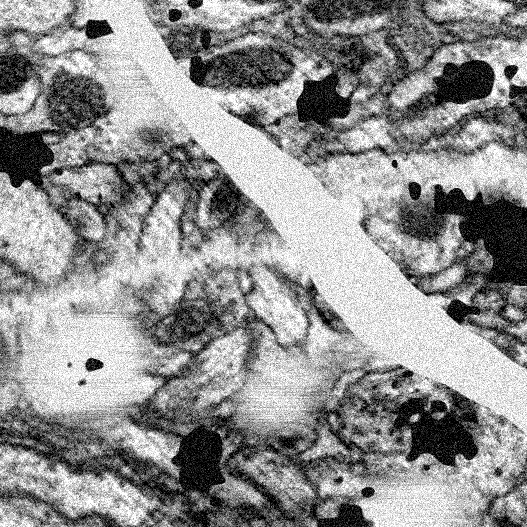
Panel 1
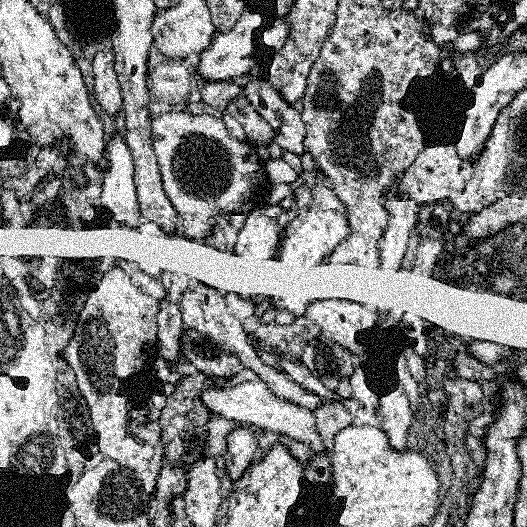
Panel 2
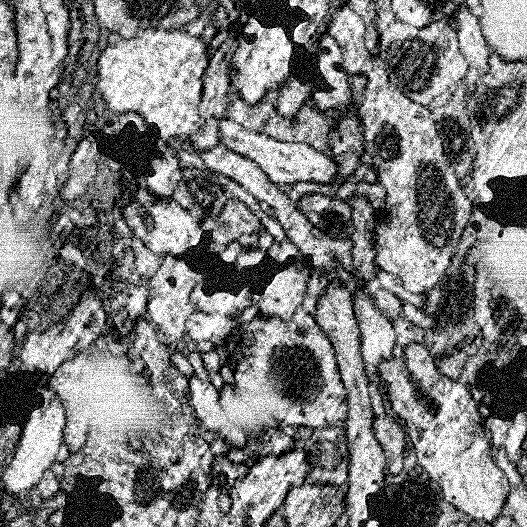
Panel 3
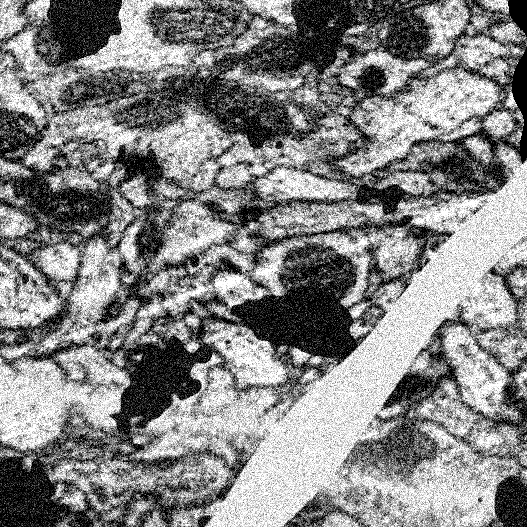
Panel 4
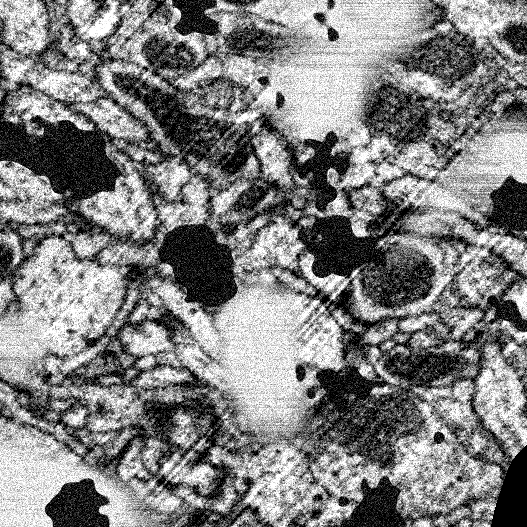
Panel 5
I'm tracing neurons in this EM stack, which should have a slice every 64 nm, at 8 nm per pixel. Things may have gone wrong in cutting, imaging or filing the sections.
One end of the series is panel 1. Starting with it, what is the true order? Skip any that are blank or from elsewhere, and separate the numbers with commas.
1, 3, 2, 4, 5

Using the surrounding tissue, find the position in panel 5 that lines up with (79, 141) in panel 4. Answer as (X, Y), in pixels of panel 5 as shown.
(228, 83)

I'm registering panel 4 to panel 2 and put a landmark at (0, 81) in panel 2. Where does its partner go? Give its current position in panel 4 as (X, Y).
(403, 78)

